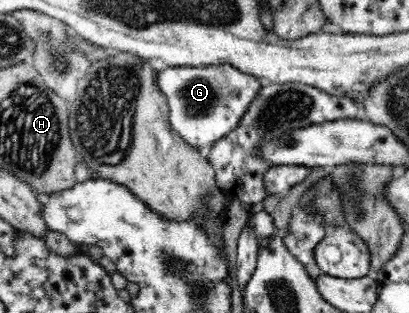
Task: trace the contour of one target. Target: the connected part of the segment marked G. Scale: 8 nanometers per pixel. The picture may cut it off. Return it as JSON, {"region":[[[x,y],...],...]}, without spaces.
{"region":[[[230,64],[202,67],[168,66],[157,73],[158,89],[166,94],[170,125],[191,146],[200,149],[227,137],[240,123],[264,84]]]}

